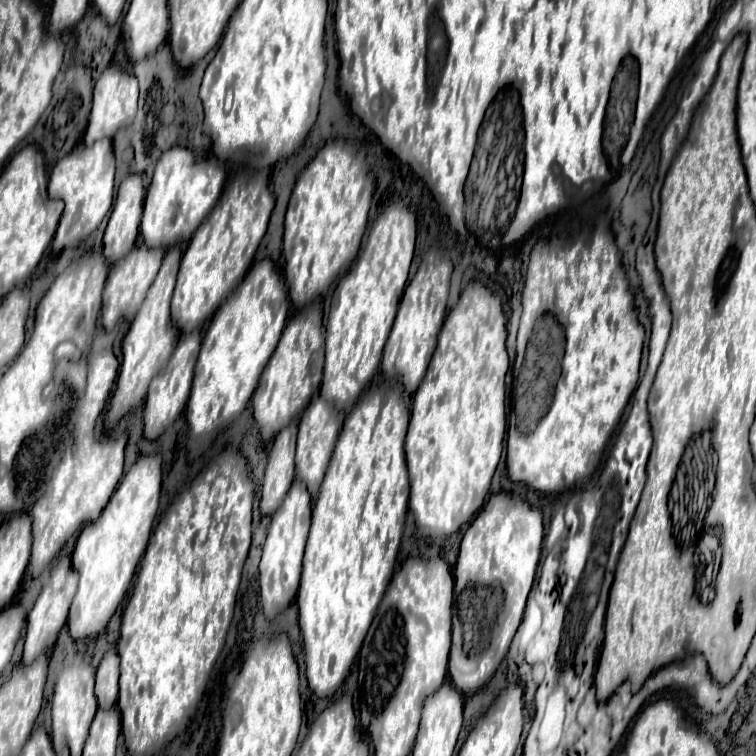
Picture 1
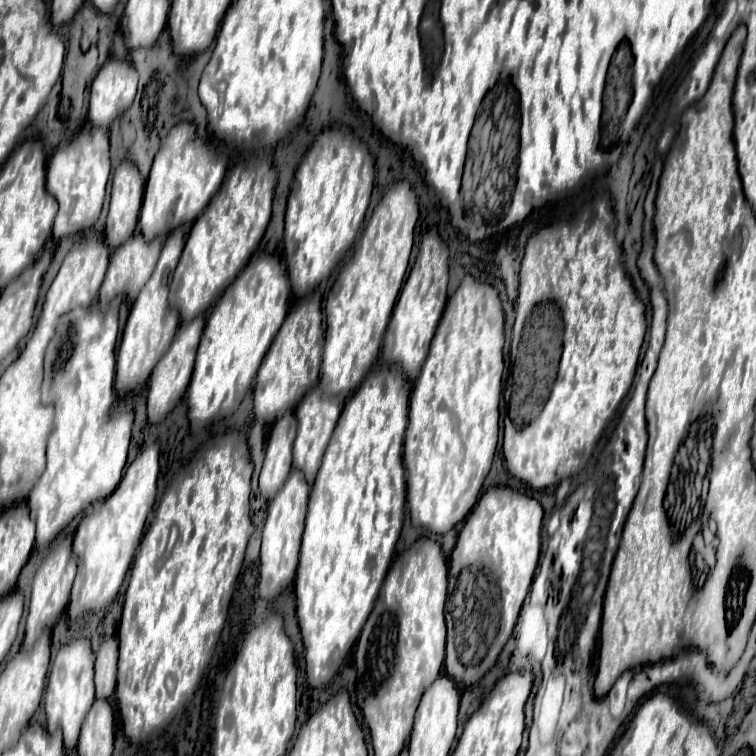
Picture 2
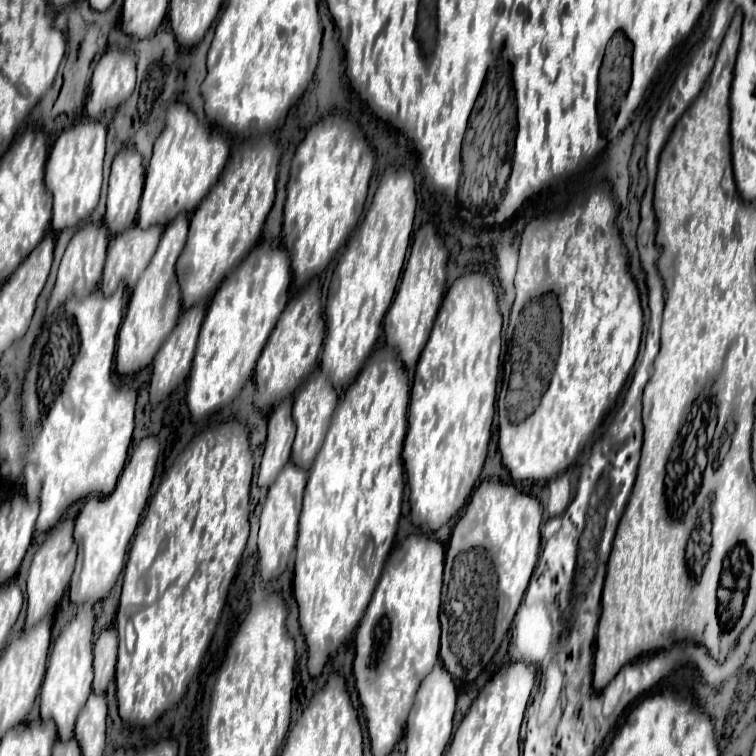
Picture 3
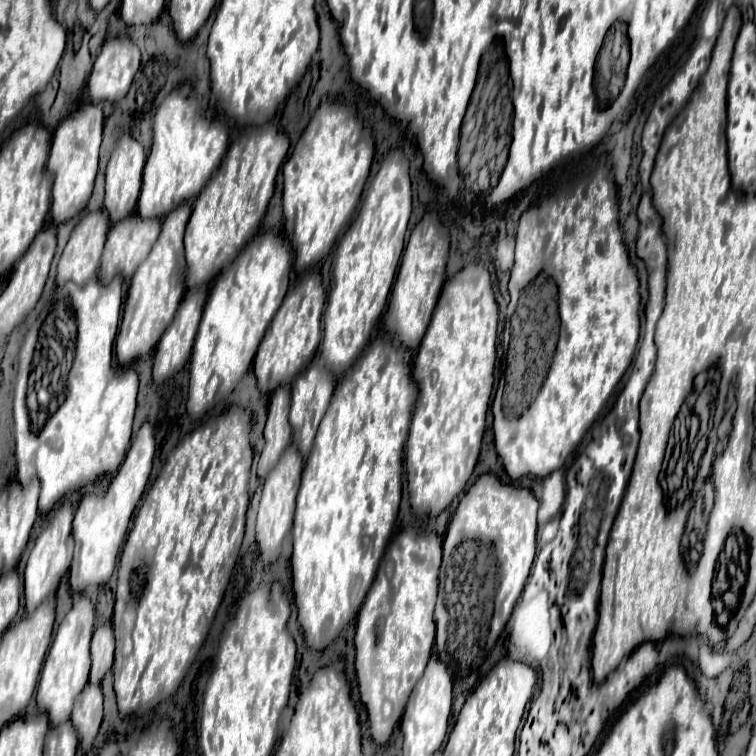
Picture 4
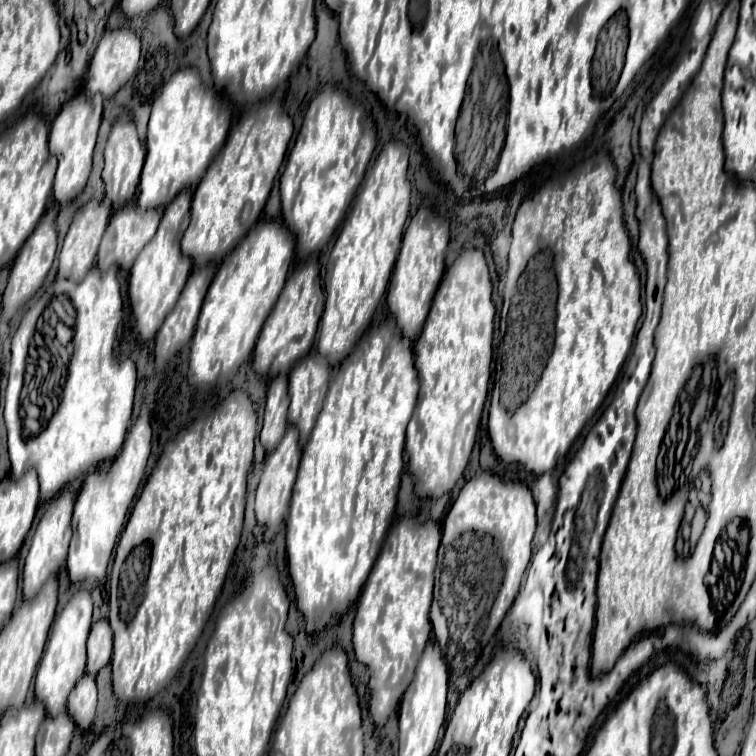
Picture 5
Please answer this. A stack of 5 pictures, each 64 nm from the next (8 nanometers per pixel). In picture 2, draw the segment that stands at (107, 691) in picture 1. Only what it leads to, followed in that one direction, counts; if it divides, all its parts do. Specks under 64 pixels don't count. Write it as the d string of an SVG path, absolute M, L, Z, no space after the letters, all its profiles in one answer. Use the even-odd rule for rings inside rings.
M108 636L102 640L100 650L96 654L96 696L110 698L116 688L116 662L118 662L118 640L116 636Z

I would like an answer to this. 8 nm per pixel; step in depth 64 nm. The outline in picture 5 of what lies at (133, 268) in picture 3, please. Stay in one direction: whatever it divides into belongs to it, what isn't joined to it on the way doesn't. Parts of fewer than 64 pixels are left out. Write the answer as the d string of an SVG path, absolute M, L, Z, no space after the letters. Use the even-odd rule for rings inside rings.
M128 200L124 202L118 210L112 212L108 228L104 232L100 250L98 250L98 268L104 272L110 266L120 266L126 272L132 268L136 256L140 254L140 248L144 248L144 244L148 244L148 240L152 240L152 236L156 234L158 222L160 222L160 208L154 210L140 210L136 200Z

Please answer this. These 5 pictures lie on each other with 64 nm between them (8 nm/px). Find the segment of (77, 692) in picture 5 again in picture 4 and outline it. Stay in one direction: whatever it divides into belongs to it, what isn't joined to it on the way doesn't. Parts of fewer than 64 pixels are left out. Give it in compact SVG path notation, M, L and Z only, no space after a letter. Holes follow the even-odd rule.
M88 682L72 708L72 724L80 736L84 752L90 750L102 722L102 692L98 684Z

